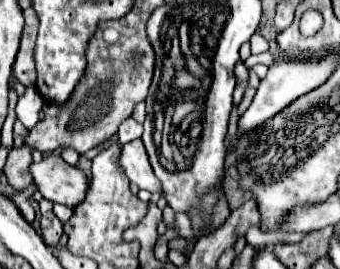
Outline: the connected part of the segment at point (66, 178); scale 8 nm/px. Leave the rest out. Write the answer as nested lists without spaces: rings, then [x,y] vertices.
[[[53,153],[43,157],[41,163],[33,163],[31,175],[47,201],[77,207],[87,195],[87,175],[81,169],[65,163],[61,155]]]

